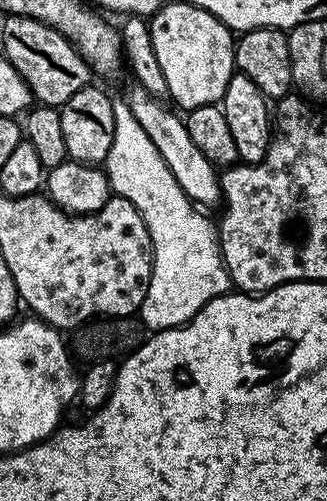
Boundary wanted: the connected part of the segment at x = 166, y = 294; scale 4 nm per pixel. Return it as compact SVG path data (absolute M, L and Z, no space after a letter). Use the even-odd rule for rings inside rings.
M118 96L112 98L114 108L114 140L110 144L110 152L102 163L102 169L108 176L108 184L111 193L117 198L130 200L138 208L148 205L148 210L143 211L144 223L148 229L148 235L152 241L152 275L150 284L146 288L146 296L142 300L138 311L141 318L152 328L175 328L185 325L198 309L196 302L196 286L204 286L205 299L218 298L221 294L229 293L230 279L228 270L224 267L224 259L220 257L220 240L217 227L207 218L203 209L197 208L193 202L178 188L178 180L166 168L166 160L154 148L154 140L146 136L142 124L134 120L134 112L130 112L127 101ZM167 274L188 274L188 278L167 278Z

